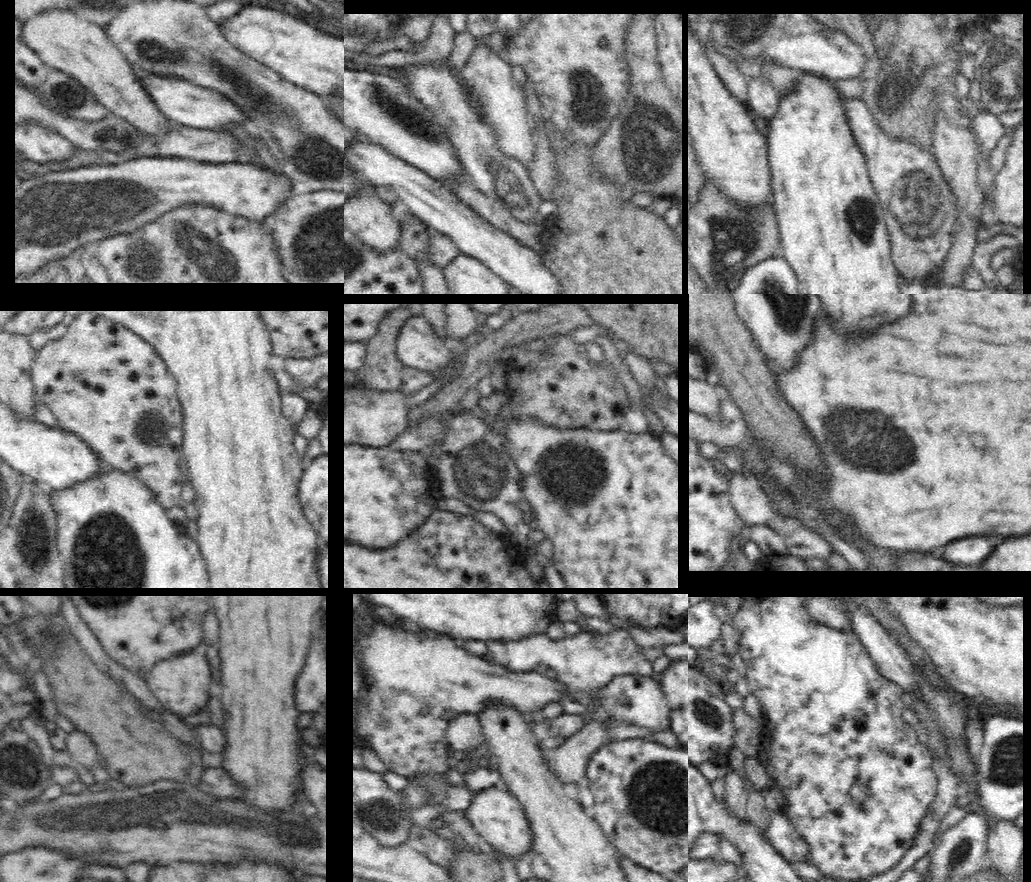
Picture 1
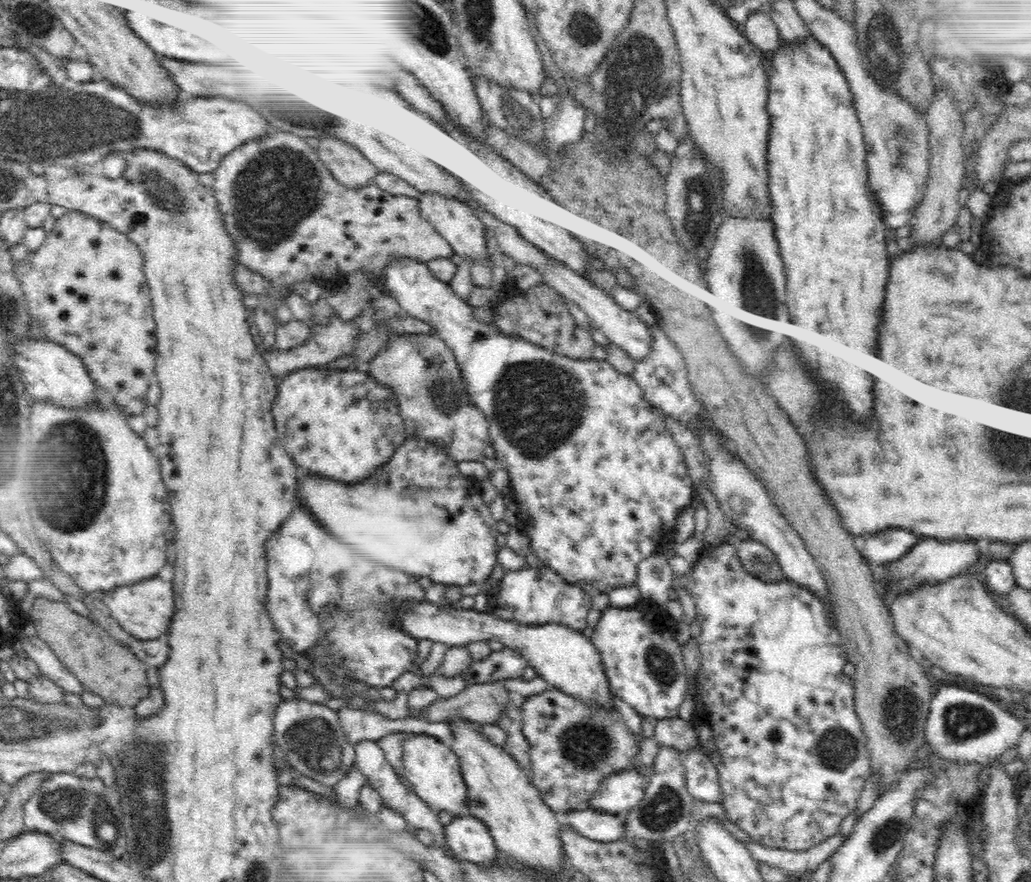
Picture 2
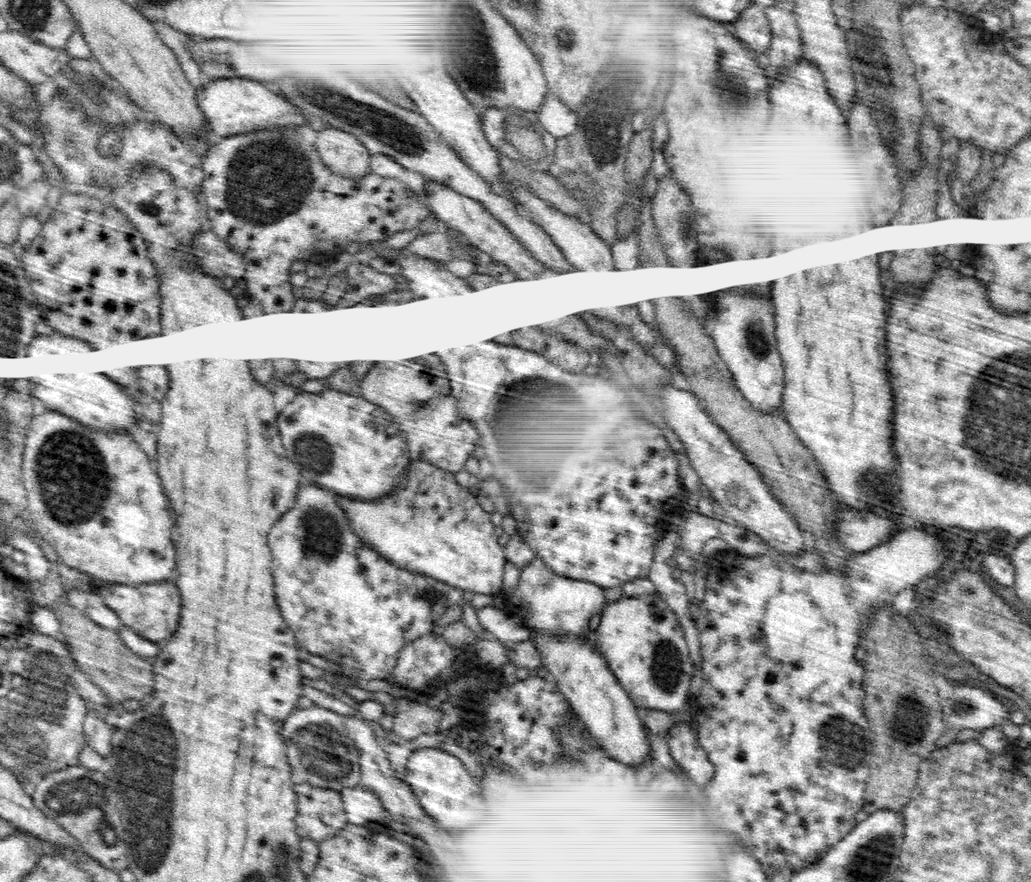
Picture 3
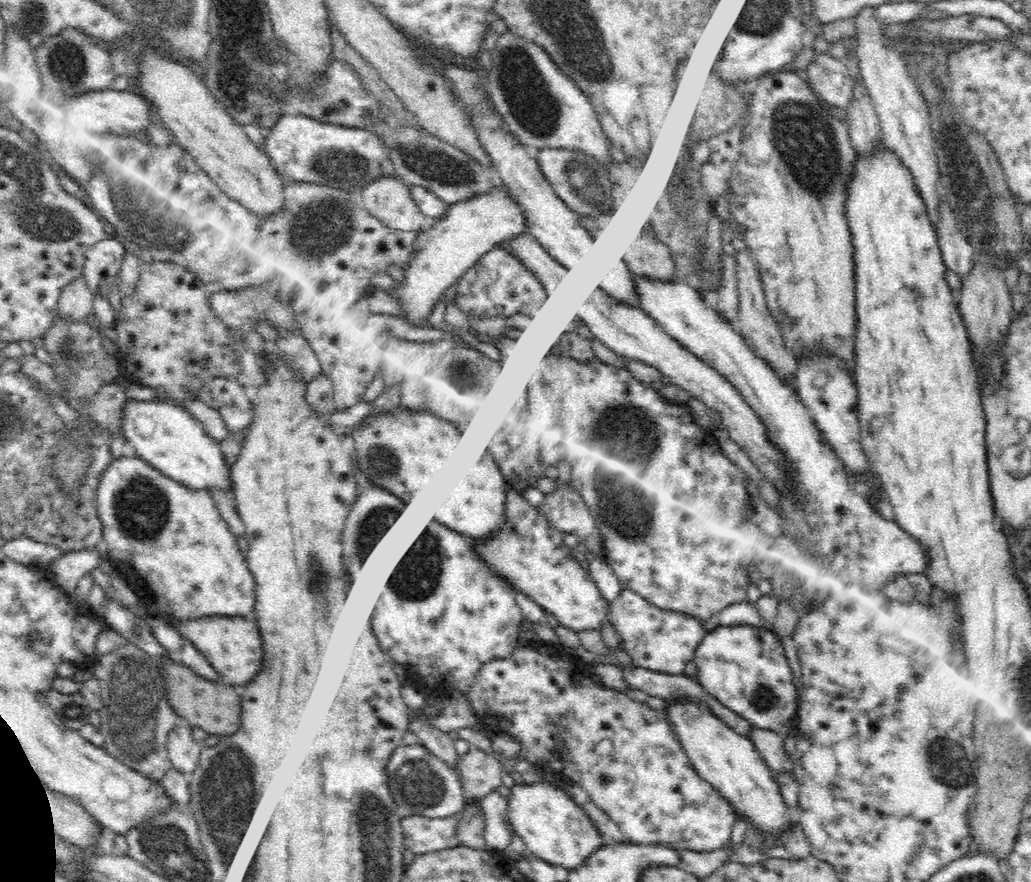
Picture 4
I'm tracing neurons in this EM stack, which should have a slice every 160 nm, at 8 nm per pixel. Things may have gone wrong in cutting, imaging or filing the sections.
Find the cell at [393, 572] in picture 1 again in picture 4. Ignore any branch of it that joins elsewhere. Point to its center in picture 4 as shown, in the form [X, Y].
[525, 551]

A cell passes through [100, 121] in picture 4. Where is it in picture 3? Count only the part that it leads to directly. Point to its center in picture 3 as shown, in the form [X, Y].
[32, 61]

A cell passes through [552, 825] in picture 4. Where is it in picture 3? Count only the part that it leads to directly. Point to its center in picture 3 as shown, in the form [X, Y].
[444, 788]

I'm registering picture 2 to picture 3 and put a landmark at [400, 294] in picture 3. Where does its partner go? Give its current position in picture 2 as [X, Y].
[406, 325]

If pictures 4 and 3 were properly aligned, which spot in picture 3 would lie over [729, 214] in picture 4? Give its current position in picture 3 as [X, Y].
[654, 175]

